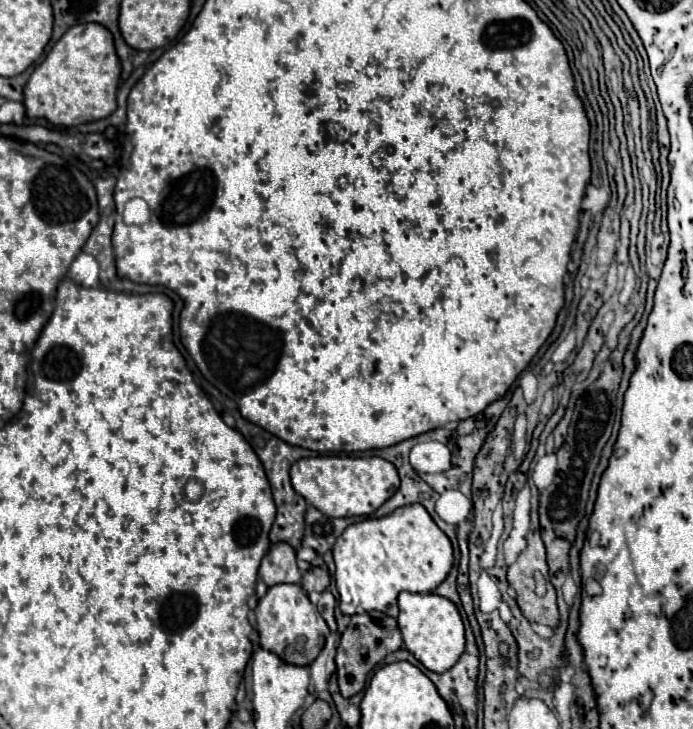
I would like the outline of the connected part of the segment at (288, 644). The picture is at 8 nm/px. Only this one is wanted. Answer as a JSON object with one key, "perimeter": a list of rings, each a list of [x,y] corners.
{"perimeter":[[[278,583],[274,587],[268,587],[266,595],[258,601],[254,613],[258,625],[256,629],[260,633],[260,645],[292,665],[310,665],[312,659],[316,659],[318,651],[322,651],[324,641],[330,635],[326,621],[310,603],[304,589],[296,583]]]}

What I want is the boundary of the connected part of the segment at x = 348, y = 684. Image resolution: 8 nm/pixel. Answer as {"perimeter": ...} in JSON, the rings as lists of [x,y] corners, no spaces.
{"perimeter":[[[368,611],[360,615],[352,615],[350,625],[342,633],[342,641],[338,645],[336,653],[336,675],[338,675],[338,687],[340,695],[352,697],[360,693],[366,685],[366,677],[372,671],[376,663],[380,663],[388,653],[400,649],[402,645],[402,635],[396,627],[396,619],[388,617],[380,611]]]}

